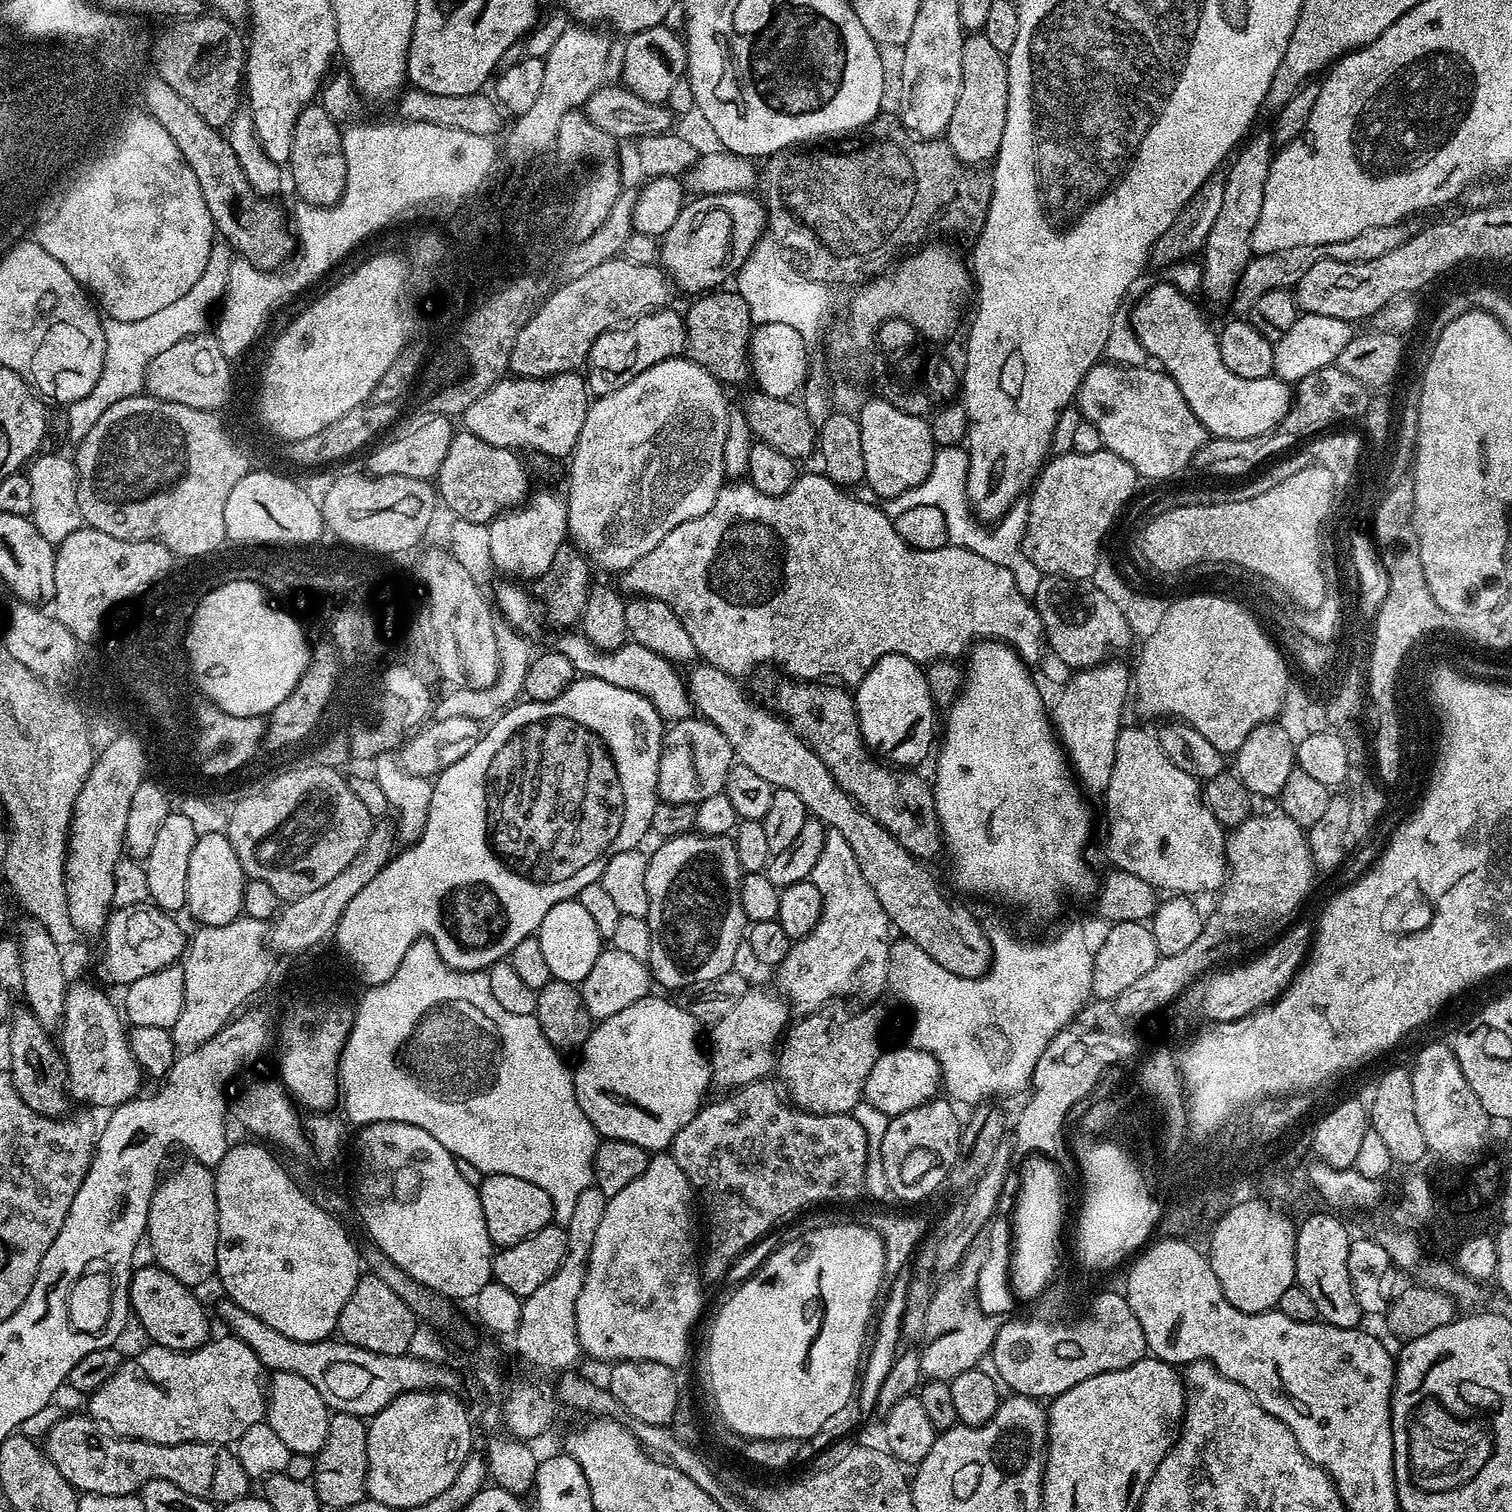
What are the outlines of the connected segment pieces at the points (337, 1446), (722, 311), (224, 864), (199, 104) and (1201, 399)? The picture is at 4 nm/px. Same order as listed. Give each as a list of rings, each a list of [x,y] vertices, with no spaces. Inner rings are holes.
[[[332,1412],[326,1442],[314,1459],[314,1474],[311,1483],[318,1494],[321,1505],[325,1509],[343,1510],[346,1506],[354,1506],[366,1499],[366,1434],[367,1423],[361,1417],[345,1412]]]
[[[712,290],[707,294],[697,295],[688,312],[683,313],[684,329],[688,335],[686,356],[696,364],[701,364],[725,386],[749,383],[748,340],[754,327],[750,310],[746,302],[742,302],[739,292],[724,291]]]
[[[211,832],[197,836],[194,850],[190,853],[190,870],[186,870],[186,894],[188,895],[187,911],[192,911],[196,924],[206,927],[226,926],[238,919],[243,911],[243,890],[246,883],[244,868],[238,862],[238,854],[228,841],[224,832]]]
[[[219,14],[199,15],[169,23],[172,25],[151,41],[150,48],[156,76],[180,94],[209,125],[221,129],[227,127],[242,100],[238,86],[241,87],[246,70],[246,40],[243,35],[240,37],[236,29],[239,27],[233,21]]]
[[[1156,282],[1142,299],[1131,305],[1132,329],[1134,334],[1138,334],[1138,342],[1142,342],[1145,353],[1151,359],[1153,356],[1157,360],[1155,363],[1176,383],[1178,390],[1182,390],[1182,398],[1186,398],[1190,410],[1194,410],[1198,422],[1202,422],[1205,433],[1222,440],[1243,442],[1260,440],[1275,428],[1277,431],[1283,425],[1284,415],[1292,408],[1294,392],[1289,381],[1280,380],[1274,374],[1247,380],[1226,370],[1226,362],[1222,362],[1220,357],[1217,333],[1208,329],[1208,324],[1194,301],[1196,300],[1191,295],[1180,293],[1174,285]]]

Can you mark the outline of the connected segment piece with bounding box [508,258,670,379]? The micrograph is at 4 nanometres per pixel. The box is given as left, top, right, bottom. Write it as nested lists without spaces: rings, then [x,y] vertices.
[[[617,258],[602,262],[602,266],[594,266],[594,270],[586,270],[573,281],[556,286],[552,293],[541,299],[538,307],[525,320],[522,330],[512,347],[509,369],[517,377],[526,379],[542,379],[563,372],[576,372],[585,367],[590,346],[603,332],[621,327],[625,322],[631,322],[637,316],[646,316],[667,305],[668,288],[670,284],[662,275],[661,269],[654,264],[640,265],[625,258]]]

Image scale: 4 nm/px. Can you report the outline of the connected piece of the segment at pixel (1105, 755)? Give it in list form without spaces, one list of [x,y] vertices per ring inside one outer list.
[[[1109,658],[1104,661],[1103,664],[1096,664],[1093,668],[1085,668],[1083,670],[1076,670],[1069,675],[1066,683],[1059,689],[1060,697],[1056,700],[1056,709],[1053,707],[1050,712],[1050,719],[1054,725],[1054,731],[1064,749],[1064,755],[1083,791],[1091,794],[1093,792],[1096,798],[1103,797],[1104,792],[1110,786],[1110,770],[1114,770],[1114,750],[1116,749],[1116,743],[1118,742],[1118,734],[1120,733],[1124,720],[1124,703],[1129,703],[1130,700],[1130,668],[1123,664],[1123,659]]]

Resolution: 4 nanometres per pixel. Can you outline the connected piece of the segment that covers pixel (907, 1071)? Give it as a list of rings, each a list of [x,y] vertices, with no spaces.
[[[911,1046],[881,1051],[870,1078],[866,1078],[863,1099],[888,1117],[901,1116],[906,1110],[914,1110],[941,1091],[942,1081],[938,1062],[930,1054]]]

